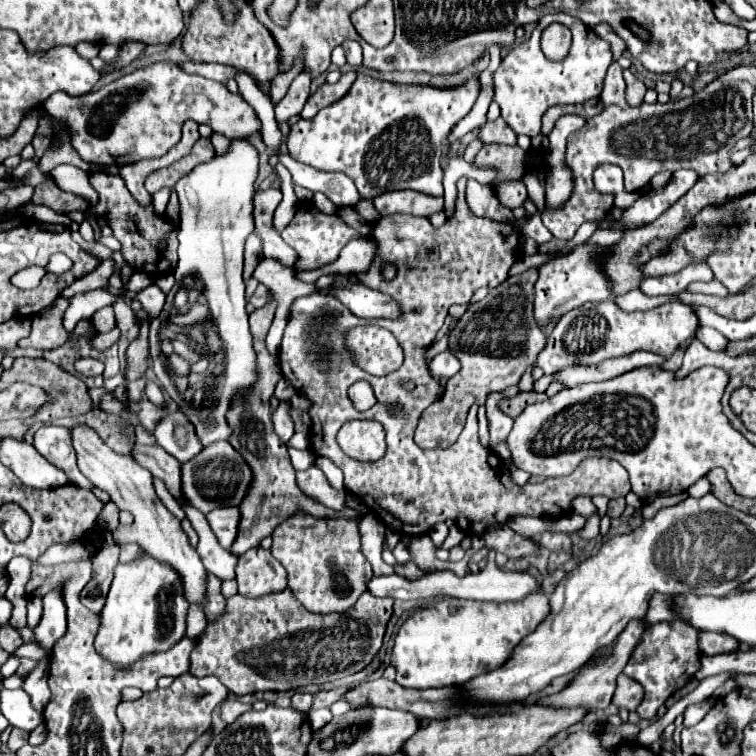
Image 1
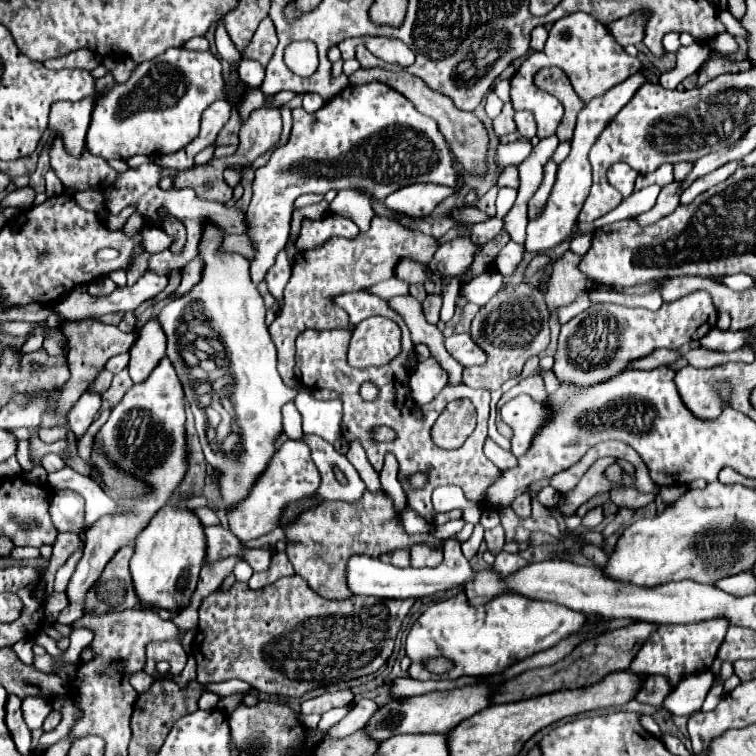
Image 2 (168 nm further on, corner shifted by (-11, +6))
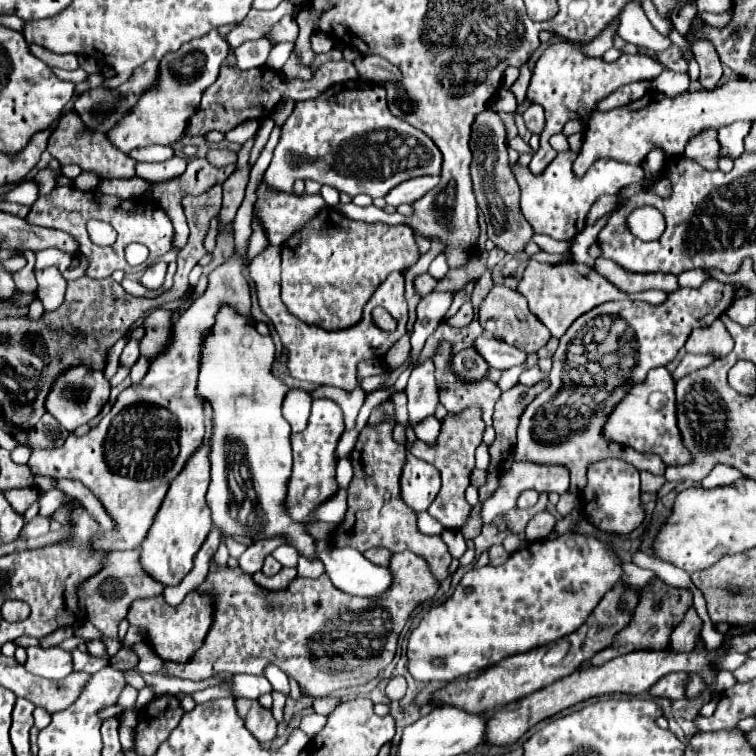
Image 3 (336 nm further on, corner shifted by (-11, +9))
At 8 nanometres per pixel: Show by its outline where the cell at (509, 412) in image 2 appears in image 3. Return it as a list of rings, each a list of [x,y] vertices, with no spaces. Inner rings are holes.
[[[707,280],[699,288],[669,292],[667,300],[657,306],[637,300],[605,302],[583,314],[583,318],[577,318],[575,326],[567,330],[553,354],[549,388],[527,406],[519,420],[513,460],[567,466],[571,472],[569,492],[575,496],[587,482],[589,462],[595,460],[623,458],[637,470],[663,474],[667,466],[659,456],[635,452],[629,446],[607,440],[603,436],[603,426],[617,404],[623,402],[633,382],[643,382],[649,370],[667,366],[683,348],[693,328],[713,324],[733,304],[735,290],[737,284]],[[709,314],[711,318],[707,318]],[[579,368],[587,370],[579,372]]]

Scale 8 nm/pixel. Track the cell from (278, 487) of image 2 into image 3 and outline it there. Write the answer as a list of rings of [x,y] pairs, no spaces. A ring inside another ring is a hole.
[[[321,398],[321,400],[313,400],[309,426],[299,434],[291,434],[293,460],[295,460],[289,482],[289,494],[287,494],[287,508],[291,510],[291,518],[305,524],[315,522],[313,510],[323,502],[327,502],[337,492],[337,482],[335,482],[337,442],[343,430],[345,430],[345,422],[341,408],[333,400]]]

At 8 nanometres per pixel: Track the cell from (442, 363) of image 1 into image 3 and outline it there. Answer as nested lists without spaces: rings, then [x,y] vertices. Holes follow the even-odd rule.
[[[481,336],[475,342],[475,348],[487,358],[487,362],[493,368],[511,368],[511,366],[521,366],[527,360],[527,354],[515,346],[509,346],[505,342],[495,342],[489,336]]]

